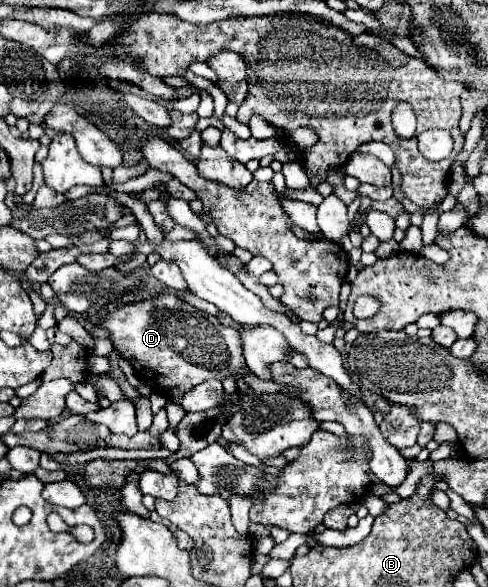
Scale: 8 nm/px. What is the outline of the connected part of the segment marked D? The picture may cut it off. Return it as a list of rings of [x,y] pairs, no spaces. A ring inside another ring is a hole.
[[[159,294],[155,298],[149,298],[149,300],[115,306],[95,326],[105,328],[105,330],[111,332],[113,346],[133,366],[139,380],[145,386],[149,386],[153,392],[163,394],[169,402],[179,404],[179,400],[183,398],[183,394],[187,390],[191,390],[193,386],[197,386],[197,384],[201,384],[205,380],[223,382],[227,376],[233,376],[235,380],[237,378],[243,380],[245,376],[249,376],[249,372],[247,372],[249,368],[247,368],[247,364],[245,364],[245,360],[241,356],[241,348],[239,348],[241,340],[237,336],[237,330],[219,324],[217,316],[209,316],[207,312],[197,310],[193,304],[181,300],[179,296],[173,296],[173,294]]]

